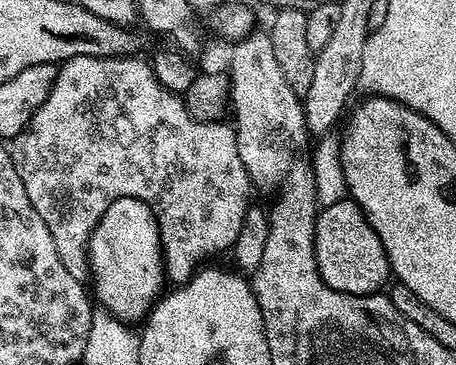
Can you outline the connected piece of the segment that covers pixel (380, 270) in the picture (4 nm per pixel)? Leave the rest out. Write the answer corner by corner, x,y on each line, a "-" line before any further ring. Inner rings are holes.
352,198
335,202
335,206
321,208
317,213
317,225
313,235
313,249
317,255
317,269
321,281
340,292
367,296
378,291
385,279
390,279
389,259
379,242
379,234
367,222

